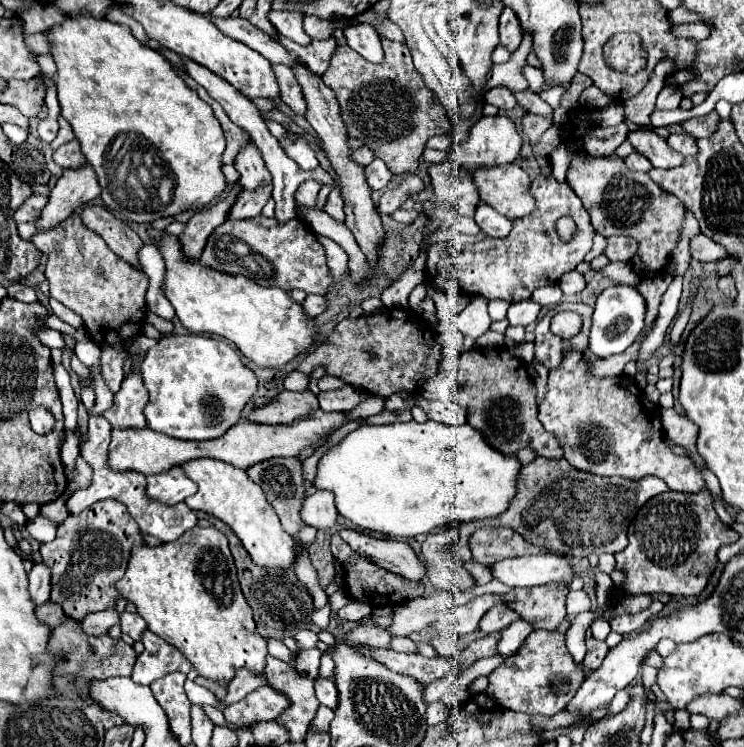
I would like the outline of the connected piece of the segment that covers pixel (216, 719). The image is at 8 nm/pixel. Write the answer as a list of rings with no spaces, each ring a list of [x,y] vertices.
[[[210,706],[209,710],[210,712],[206,714],[213,720],[215,726],[225,726],[231,728],[231,730],[237,730],[237,728],[253,728],[253,722],[251,722],[251,724],[230,724],[226,722],[223,712],[212,706]]]

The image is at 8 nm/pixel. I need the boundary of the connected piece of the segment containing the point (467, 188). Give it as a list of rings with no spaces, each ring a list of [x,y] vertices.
[[[441,162],[429,168],[429,176],[437,200],[455,206],[455,212],[461,216],[473,218],[481,198],[471,174],[455,168],[453,164]]]

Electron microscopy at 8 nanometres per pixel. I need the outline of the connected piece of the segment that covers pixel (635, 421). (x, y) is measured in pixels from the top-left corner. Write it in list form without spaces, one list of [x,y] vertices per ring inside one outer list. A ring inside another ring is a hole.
[[[565,352],[557,368],[549,370],[547,394],[539,404],[539,420],[547,432],[551,432],[565,452],[565,460],[577,468],[599,476],[621,476],[629,480],[641,480],[645,476],[657,476],[669,484],[671,490],[699,492],[705,482],[687,456],[677,456],[665,444],[661,426],[661,408],[653,404],[637,382],[625,374],[615,378],[597,378],[589,372],[591,362],[583,358],[583,352]]]

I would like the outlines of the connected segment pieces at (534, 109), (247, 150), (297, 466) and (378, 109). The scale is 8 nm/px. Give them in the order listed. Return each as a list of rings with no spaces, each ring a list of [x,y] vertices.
[[[532,90],[517,92],[514,95],[517,103],[523,106],[528,112],[541,114],[541,116],[545,117],[552,117],[553,109]]]
[[[247,144],[241,150],[241,154],[235,158],[235,166],[241,172],[241,180],[239,180],[241,190],[257,190],[261,186],[271,184],[271,174],[267,172],[263,158],[259,156],[253,144]]]
[[[269,458],[259,464],[253,464],[245,472],[255,484],[259,484],[263,488],[263,492],[265,492],[267,500],[273,504],[283,528],[295,536],[299,532],[299,528],[305,526],[299,516],[299,508],[301,508],[303,494],[305,494],[303,476],[301,476],[301,462],[297,458]]]
[[[383,38],[383,50],[383,62],[371,64],[347,44],[337,46],[329,68],[323,74],[323,82],[337,94],[349,136],[363,140],[365,146],[369,146],[393,174],[411,174],[419,166],[427,140],[435,134],[449,134],[453,128],[451,120],[447,120],[447,110],[435,102],[431,92],[423,88],[423,82],[419,78],[409,80],[409,68],[413,68],[409,48],[401,42]]]

